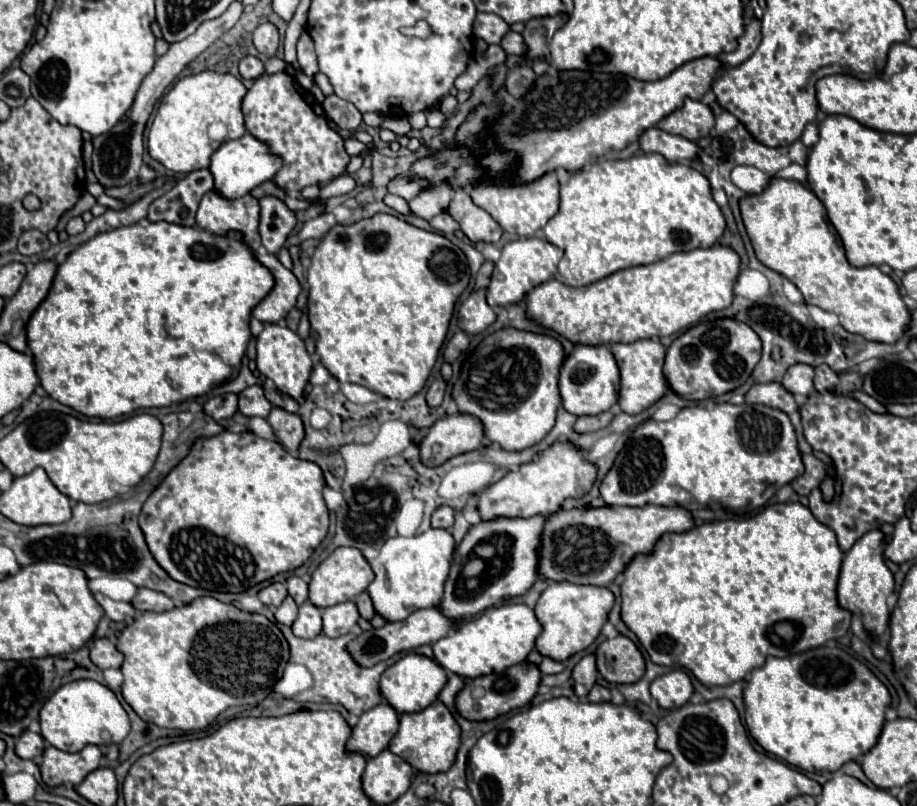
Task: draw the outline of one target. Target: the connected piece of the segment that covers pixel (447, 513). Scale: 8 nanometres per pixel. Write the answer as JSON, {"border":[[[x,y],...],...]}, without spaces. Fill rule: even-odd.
{"border":[[[439,506],[433,516],[431,516],[431,526],[433,528],[445,528],[451,530],[453,528],[453,514],[455,510],[451,506]]]}

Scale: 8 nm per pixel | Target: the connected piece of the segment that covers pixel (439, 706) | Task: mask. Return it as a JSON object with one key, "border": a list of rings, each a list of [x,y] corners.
{"border":[[[433,702],[421,712],[399,716],[399,732],[393,736],[389,750],[407,760],[419,772],[445,772],[445,768],[453,764],[459,746],[461,746],[461,728],[457,720],[443,702]]]}

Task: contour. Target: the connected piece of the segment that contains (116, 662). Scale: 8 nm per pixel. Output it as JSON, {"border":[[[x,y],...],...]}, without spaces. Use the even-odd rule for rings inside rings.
{"border":[[[97,638],[91,644],[91,662],[99,666],[101,670],[107,668],[121,668],[123,664],[123,654],[107,640],[107,638]]]}

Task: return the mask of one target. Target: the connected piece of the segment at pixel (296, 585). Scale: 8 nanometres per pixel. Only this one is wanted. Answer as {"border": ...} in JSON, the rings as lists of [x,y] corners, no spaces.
{"border":[[[291,576],[291,578],[287,580],[287,590],[289,590],[289,596],[291,596],[299,606],[309,600],[307,584],[305,584],[301,578],[297,578],[297,576]]]}

